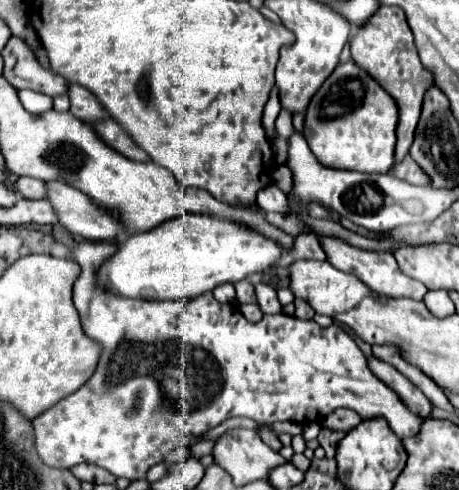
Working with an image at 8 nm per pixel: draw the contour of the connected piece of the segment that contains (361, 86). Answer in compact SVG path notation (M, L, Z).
M349 60L339 64L313 96L305 112L305 140L325 166L359 172L389 172L395 162L397 120L399 110L395 100L377 80Z

